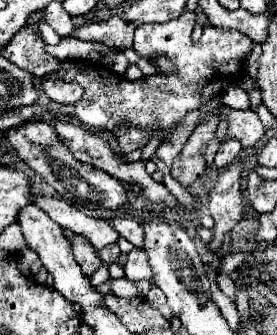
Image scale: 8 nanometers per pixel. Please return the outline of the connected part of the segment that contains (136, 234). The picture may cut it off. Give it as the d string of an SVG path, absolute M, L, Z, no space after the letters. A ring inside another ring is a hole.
M112 216L112 218L108 218L108 222L122 238L132 242L136 248L142 248L142 242L144 242L142 224L138 224L134 218L120 218L120 216Z

